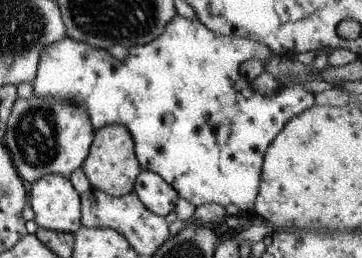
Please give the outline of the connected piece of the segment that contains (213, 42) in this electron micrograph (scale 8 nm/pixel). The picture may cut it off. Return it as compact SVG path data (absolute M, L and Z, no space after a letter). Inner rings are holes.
M172 16L164 32L152 42L127 49L124 60L112 58L104 49L63 38L40 52L36 76L31 83L39 99L58 104L80 104L93 130L120 124L130 133L133 151L141 170L156 173L180 198L194 206L215 202L223 208L234 205L240 212L252 210L257 193L265 148L290 118L315 104L306 86L284 85L272 96L262 96L252 90L250 81L239 72L242 62L263 60L266 46L254 40L236 36L220 36L210 32L197 19Z

